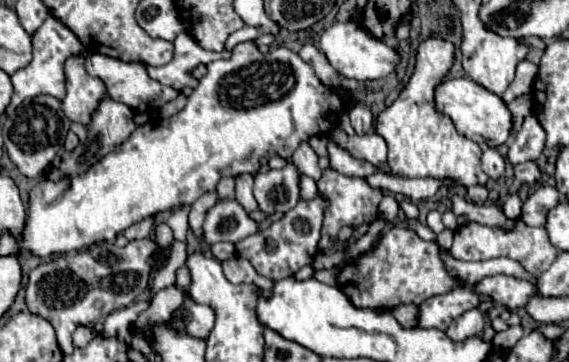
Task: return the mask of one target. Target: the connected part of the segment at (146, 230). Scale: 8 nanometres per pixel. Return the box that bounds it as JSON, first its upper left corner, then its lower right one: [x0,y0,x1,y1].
[124,217,154,239]

